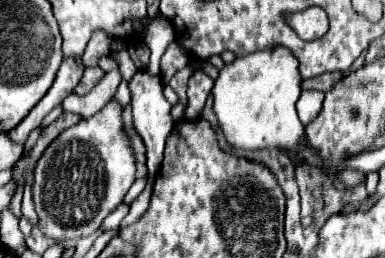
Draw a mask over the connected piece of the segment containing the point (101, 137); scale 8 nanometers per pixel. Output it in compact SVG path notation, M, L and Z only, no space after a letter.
M108 102L92 118L60 134L34 168L32 200L40 218L38 228L52 240L82 238L96 232L102 220L114 212L134 182L134 156L122 132L122 108Z

